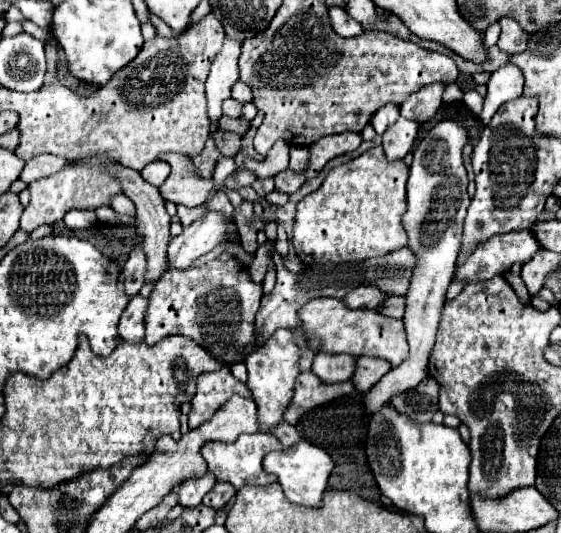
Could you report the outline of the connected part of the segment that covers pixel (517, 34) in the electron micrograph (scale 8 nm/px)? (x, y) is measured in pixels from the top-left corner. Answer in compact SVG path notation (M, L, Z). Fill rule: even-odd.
M501 17L501 37L499 37L499 49L507 53L521 53L525 51L525 45L529 43L529 35L519 27L519 23L511 17Z

